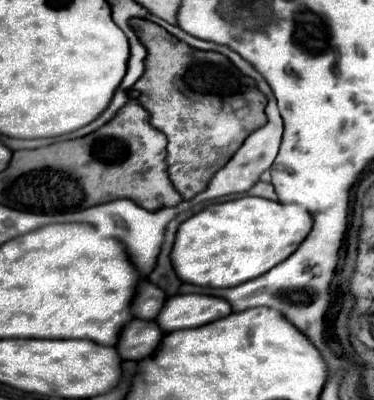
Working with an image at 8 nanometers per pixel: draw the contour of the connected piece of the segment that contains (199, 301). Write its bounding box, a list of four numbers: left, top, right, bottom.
[155,294,233,332]

